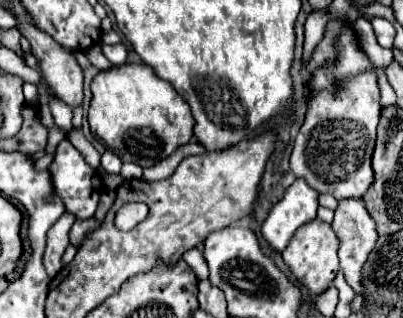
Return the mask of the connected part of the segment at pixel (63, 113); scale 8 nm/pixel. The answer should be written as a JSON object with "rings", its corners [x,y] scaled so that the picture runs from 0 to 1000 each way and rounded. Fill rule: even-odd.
{"rings":[[[132,308],[122,318],[122,336],[129,371],[134,371],[134,390],[144,403],[154,403],[159,415],[169,415],[179,403],[179,346],[174,346],[174,333],[164,333],[159,321]]]}

